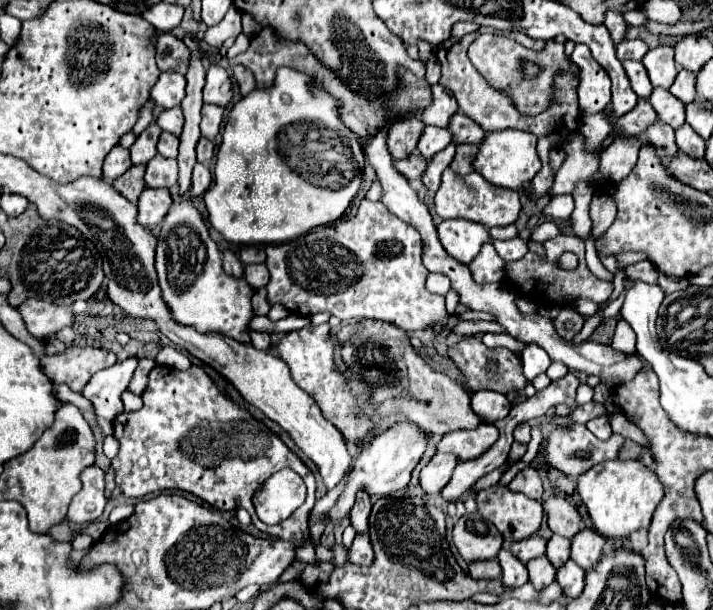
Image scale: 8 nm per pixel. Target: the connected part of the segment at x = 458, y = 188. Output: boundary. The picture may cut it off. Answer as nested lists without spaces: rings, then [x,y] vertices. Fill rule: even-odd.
[[[446,169],[442,175],[442,185],[436,191],[434,197],[434,205],[436,205],[436,213],[442,219],[468,219],[468,221],[476,221],[490,227],[506,227],[516,223],[518,215],[520,215],[520,193],[514,189],[502,189],[496,187],[492,183],[488,183],[480,173],[468,173],[468,175],[458,175],[452,169]]]

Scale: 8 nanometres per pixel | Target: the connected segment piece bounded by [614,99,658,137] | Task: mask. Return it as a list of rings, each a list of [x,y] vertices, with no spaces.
[[[640,99],[638,105],[630,113],[618,117],[614,121],[614,125],[618,127],[620,133],[634,137],[634,135],[640,135],[642,131],[646,131],[646,127],[650,127],[650,123],[656,123],[656,121],[658,121],[658,115],[652,109],[650,101],[648,99]]]

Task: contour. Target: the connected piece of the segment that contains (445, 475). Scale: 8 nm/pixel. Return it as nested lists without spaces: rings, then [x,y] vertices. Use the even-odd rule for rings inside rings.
[[[436,453],[426,467],[420,471],[420,487],[428,493],[428,495],[438,495],[442,491],[442,487],[450,481],[452,469],[458,465],[454,455],[444,455],[444,453]]]

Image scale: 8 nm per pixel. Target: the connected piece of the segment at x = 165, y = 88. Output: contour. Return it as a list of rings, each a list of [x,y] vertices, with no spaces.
[[[166,71],[160,73],[158,81],[150,89],[150,99],[162,109],[172,109],[182,103],[186,93],[184,89],[186,89],[186,77],[176,71]]]

